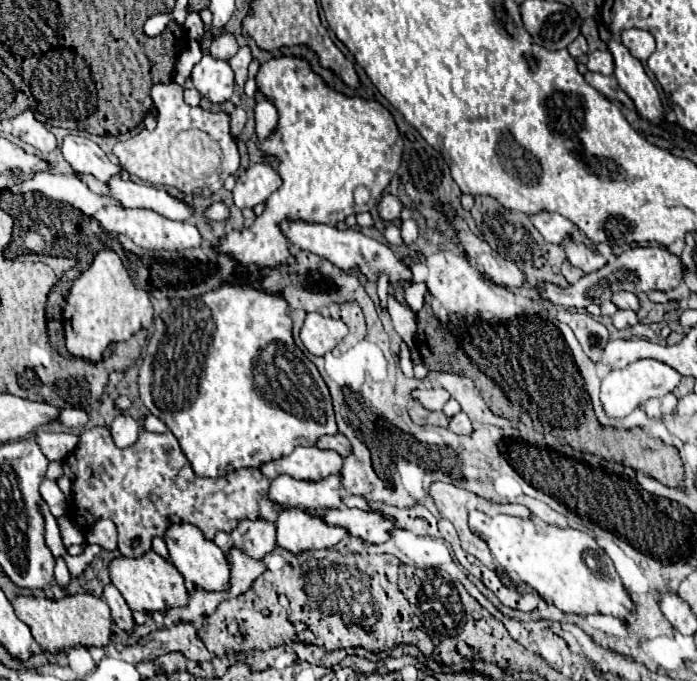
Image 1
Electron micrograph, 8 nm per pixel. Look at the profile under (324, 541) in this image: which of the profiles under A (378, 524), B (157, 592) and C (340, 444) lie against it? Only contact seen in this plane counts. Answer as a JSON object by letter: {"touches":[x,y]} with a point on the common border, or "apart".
{"A":{"touches":[324,521]},"B":"apart","C":"apart"}

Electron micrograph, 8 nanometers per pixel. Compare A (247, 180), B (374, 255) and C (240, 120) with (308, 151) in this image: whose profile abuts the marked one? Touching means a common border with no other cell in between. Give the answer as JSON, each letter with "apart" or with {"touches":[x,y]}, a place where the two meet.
{"A":{"touches":[277,188]},"B":{"touches":[306,222]},"C":"apart"}

